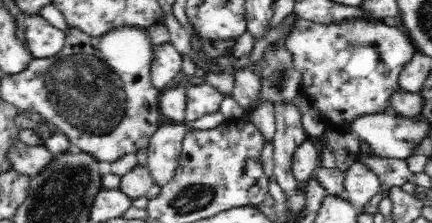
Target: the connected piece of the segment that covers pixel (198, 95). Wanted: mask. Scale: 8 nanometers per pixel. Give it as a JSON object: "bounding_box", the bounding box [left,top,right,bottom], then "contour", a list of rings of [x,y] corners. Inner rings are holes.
{"bounding_box":[185,83,224,123],"contour":[[[206,83],[186,87],[185,123],[194,123],[205,115],[218,112],[224,98],[221,91]]]}

